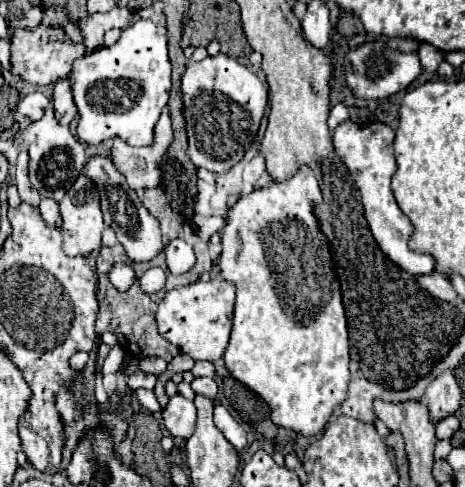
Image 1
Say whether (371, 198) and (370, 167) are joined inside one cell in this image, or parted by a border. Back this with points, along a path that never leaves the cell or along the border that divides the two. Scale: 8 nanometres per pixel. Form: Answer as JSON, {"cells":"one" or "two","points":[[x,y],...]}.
{"cells":"one","points":[[371,183]]}

